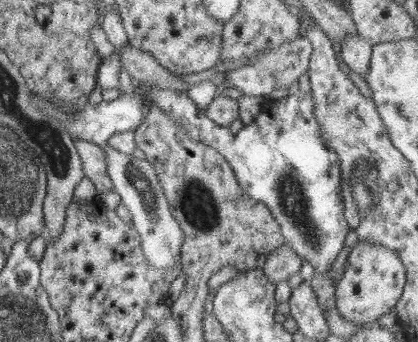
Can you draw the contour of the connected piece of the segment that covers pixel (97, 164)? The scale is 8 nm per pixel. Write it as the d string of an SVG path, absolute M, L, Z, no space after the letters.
M78 139L74 145L83 164L84 176L91 179L99 194L113 190L113 180L109 178L109 172L107 172L103 148L91 141L85 141L85 139Z

